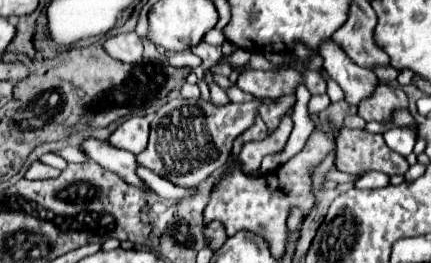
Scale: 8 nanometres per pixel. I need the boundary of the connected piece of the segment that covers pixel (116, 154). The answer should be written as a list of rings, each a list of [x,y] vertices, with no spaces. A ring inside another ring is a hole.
[[[84,139],[82,141],[82,151],[86,153],[88,159],[96,161],[100,167],[118,173],[126,183],[134,185],[134,187],[146,187],[138,177],[136,177],[136,157],[130,151],[112,147],[108,141],[100,141],[100,139]]]

